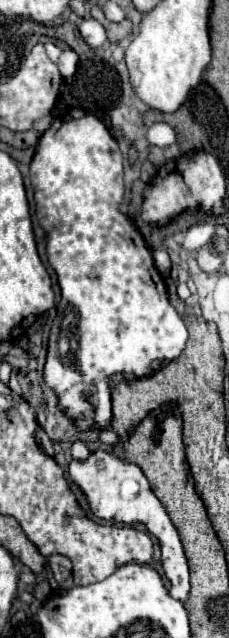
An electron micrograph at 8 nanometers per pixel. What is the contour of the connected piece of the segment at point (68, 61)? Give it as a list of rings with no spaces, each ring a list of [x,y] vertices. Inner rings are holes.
[[[64,49],[60,59],[58,59],[58,69],[62,77],[72,77],[72,73],[76,73],[76,65],[78,65],[78,55],[72,49]]]

